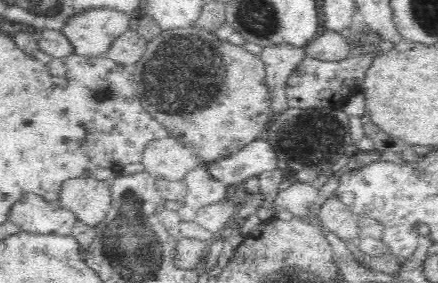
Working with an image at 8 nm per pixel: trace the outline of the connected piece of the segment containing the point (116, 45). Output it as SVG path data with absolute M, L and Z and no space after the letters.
M135 27L126 29L120 33L104 52L104 56L110 60L121 63L129 69L143 55L147 40L144 40L137 32Z

